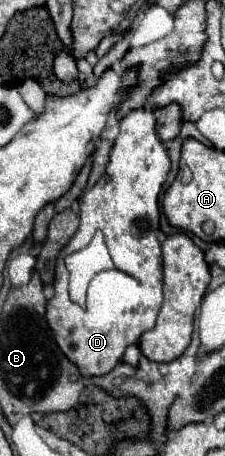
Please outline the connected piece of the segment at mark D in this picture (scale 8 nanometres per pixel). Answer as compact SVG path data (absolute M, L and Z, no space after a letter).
M131 110L123 120L121 120L121 134L115 140L111 160L107 164L105 176L99 178L99 182L87 190L79 204L81 204L81 220L75 236L69 240L69 244L63 248L61 256L67 256L73 252L73 246L85 246L83 242L89 242L93 238L95 230L101 230L105 234L105 244L107 252L115 262L117 270L105 270L99 272L99 276L93 280L87 296L87 310L83 318L81 328L73 328L67 336L61 336L59 332L59 288L55 288L55 296L47 304L47 322L55 334L55 340L63 354L79 368L83 376L103 376L111 372L123 358L123 352L127 346L137 344L141 334L151 330L155 326L159 308L163 303L163 270L161 243L157 238L159 230L159 192L167 180L167 174L171 170L171 160L167 154L167 148L163 140L157 134L157 118L153 110Z

